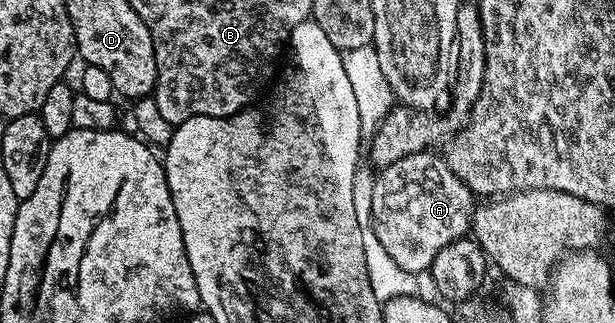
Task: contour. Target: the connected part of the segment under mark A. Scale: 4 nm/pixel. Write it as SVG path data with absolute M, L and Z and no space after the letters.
M433 153L409 154L401 162L393 162L378 173L371 188L369 226L377 234L377 242L401 270L416 274L426 273L442 248L468 235L471 214L477 207L469 186L449 170L442 155Z

